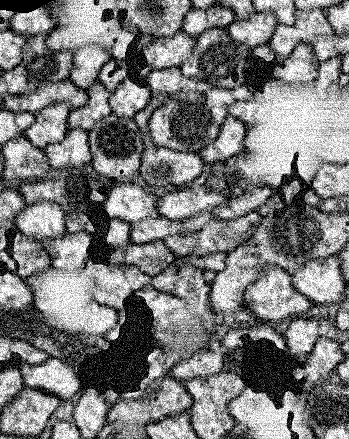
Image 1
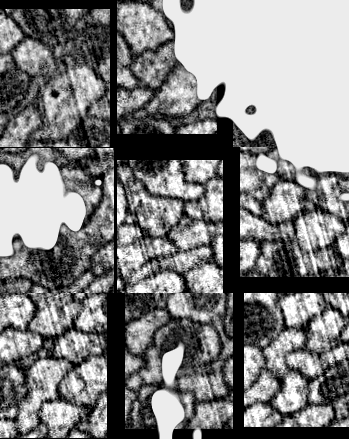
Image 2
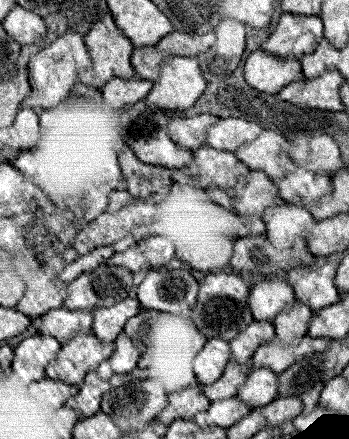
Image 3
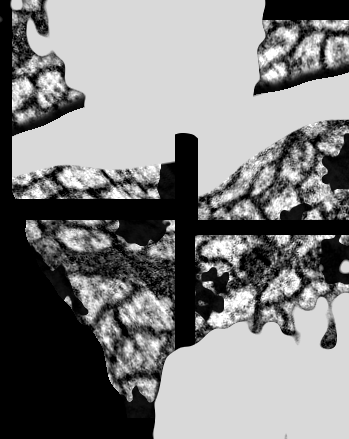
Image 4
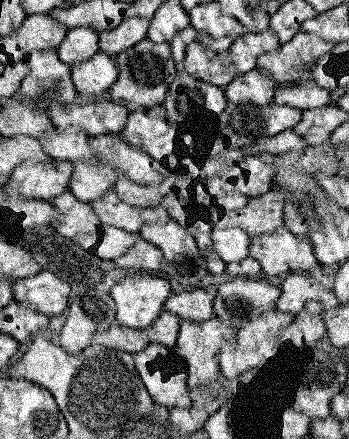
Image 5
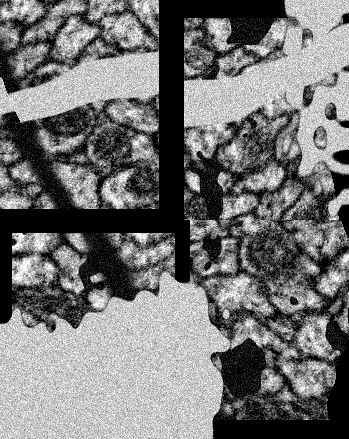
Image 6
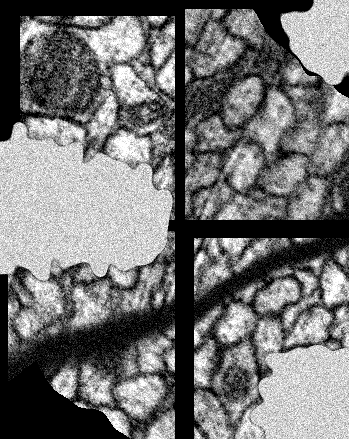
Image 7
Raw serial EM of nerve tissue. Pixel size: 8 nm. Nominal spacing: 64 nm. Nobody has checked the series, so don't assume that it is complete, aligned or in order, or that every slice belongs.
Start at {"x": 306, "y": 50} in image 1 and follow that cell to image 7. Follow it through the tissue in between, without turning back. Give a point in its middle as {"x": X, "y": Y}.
{"x": 251, "y": 429}

